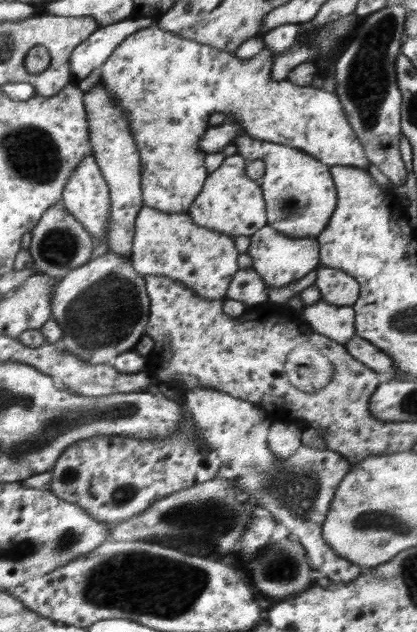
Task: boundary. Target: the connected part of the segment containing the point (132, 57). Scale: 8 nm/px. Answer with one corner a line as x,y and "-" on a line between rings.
157,24
152,27
147,27
130,36
127,36
116,48
113,50
113,54
99,67
101,70
102,84
108,92
112,93
112,98
117,105
127,111
127,119
129,130
134,135
135,144
137,145
140,161
142,164
141,175
141,188
142,188
142,201
145,207
155,208
161,212
167,213
185,213
189,206
191,206
194,200
197,198
199,192
203,188
205,179
208,172
205,168
206,153
198,149
199,139
205,134
205,131
211,126
209,124
209,118
215,113
221,113
229,116
229,119
237,121
243,128
244,132
249,136
260,141
269,141
277,144
285,144
290,147
300,149
311,156
314,156
317,160
320,160
328,167
342,166
342,167
360,167
361,169
367,169
371,163
365,156
362,142
355,136
352,126
345,117
345,110
341,105
338,96
334,93
325,91
323,88
318,89
312,86
305,87
297,84
293,84
291,81
285,80
272,80
270,72
275,60
275,56
272,56
271,51
267,48
263,48
259,54
255,55
251,59
241,60
237,59
235,55
225,52
223,50
208,46
207,44
199,44
193,42
193,40
185,40
181,36
166,32
162,28
159,28

